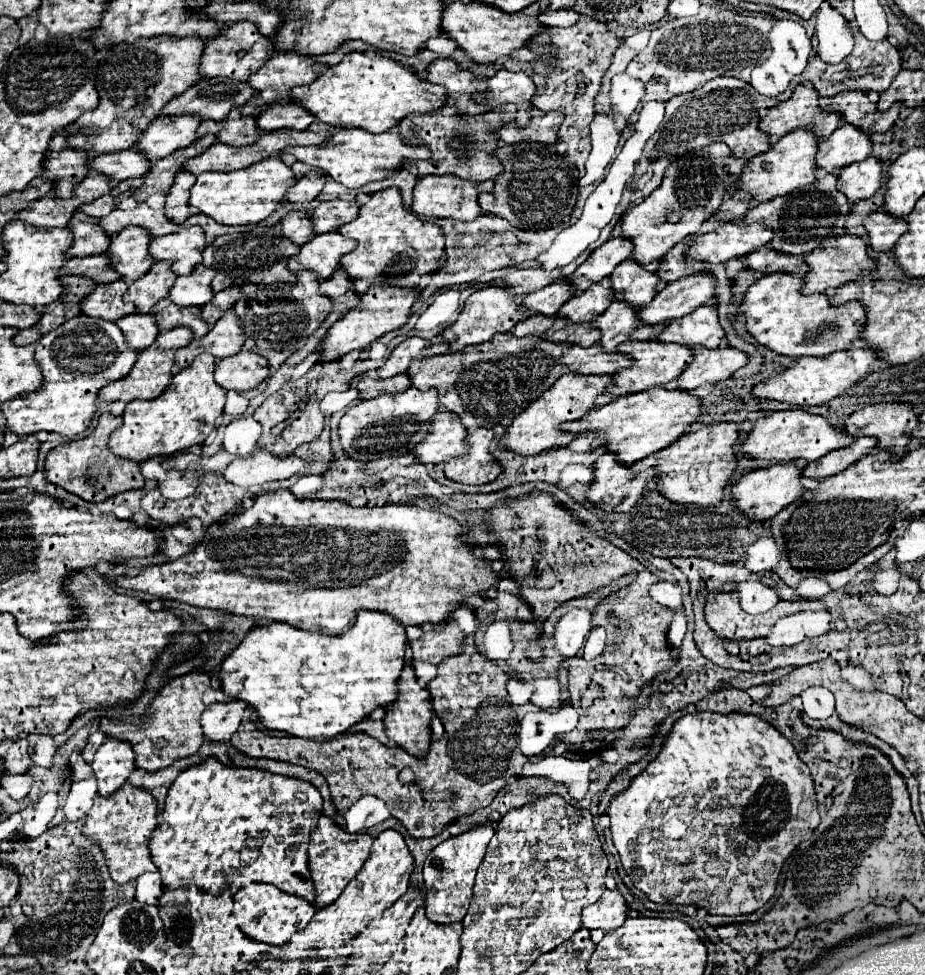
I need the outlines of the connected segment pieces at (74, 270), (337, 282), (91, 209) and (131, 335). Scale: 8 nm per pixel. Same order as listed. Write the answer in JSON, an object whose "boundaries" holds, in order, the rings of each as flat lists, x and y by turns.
{"boundaries":[[[94,254,86,258,70,258,66,260,62,272,86,276,94,282,114,282,120,278,120,274,110,266,110,260,102,254]],[[338,268,330,278,320,282,320,292,326,298,330,298,332,304,348,304,348,306,352,306,356,302,352,284,348,280,348,274,342,268]],[[110,192,110,194,102,196,102,198,98,198,98,200,90,202,90,204,84,204,84,206,78,208,78,210,86,212,86,216,102,218,102,216,106,216,110,210,114,210,114,208,116,208,116,204,114,204,114,192]],[[130,314,122,320,116,320,116,324,134,350,148,348,158,336,158,326,152,314]]]}

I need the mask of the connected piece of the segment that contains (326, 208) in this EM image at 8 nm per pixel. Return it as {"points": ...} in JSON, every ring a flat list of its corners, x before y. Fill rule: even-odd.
{"points":[[324,200,310,214,316,234,336,232,342,224,354,220,356,216,358,216,358,204,344,200,332,200,332,202]]}

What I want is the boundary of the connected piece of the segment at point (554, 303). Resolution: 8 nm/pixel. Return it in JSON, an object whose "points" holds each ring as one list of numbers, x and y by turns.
{"points":[[554,280,552,284,540,288,538,292,526,294,522,308,530,310,532,314,546,314,552,316,558,312,558,308,574,294,574,288,570,288,570,282,562,282,562,280]]}

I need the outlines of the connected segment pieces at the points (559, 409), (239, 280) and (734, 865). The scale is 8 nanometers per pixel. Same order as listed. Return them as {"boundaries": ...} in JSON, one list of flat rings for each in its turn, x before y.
{"boundaries":[[[564,374,546,394,542,394,530,408,520,412,516,420,506,430,504,438,500,440,500,448,510,448,516,454,538,454,550,448,568,446,576,436,570,432,562,432,560,424,568,420,580,420,588,410,596,406,596,398,606,394,612,384,612,376,570,376]],[[280,224,266,226,260,232,236,232,228,236,216,238,208,244,202,252,202,264,216,272,212,280,212,288,224,290,228,286,242,286,242,284,278,284,278,282,294,282,296,276,286,268,286,260,298,254,298,246,280,232]],[[694,712,694,714,686,714,680,720,676,720,670,734,664,738,664,744,662,744,658,756,648,764,648,768,644,772,640,772,638,776,634,776,630,780,628,788,618,792,610,800,608,816,610,816,612,840,620,854,622,866,638,890,642,890,652,902,692,904,692,906,706,908,710,914,724,914,724,916,750,914,750,912,756,912,758,908,762,908,776,890,776,880,778,880,784,860,790,856,790,852,800,842,808,840,812,836,812,830,820,824,816,792,814,792,810,770,798,758,792,742,788,738,784,738,764,718,754,716,754,714,742,714,742,712,730,712,726,716,718,716,718,712]]]}

